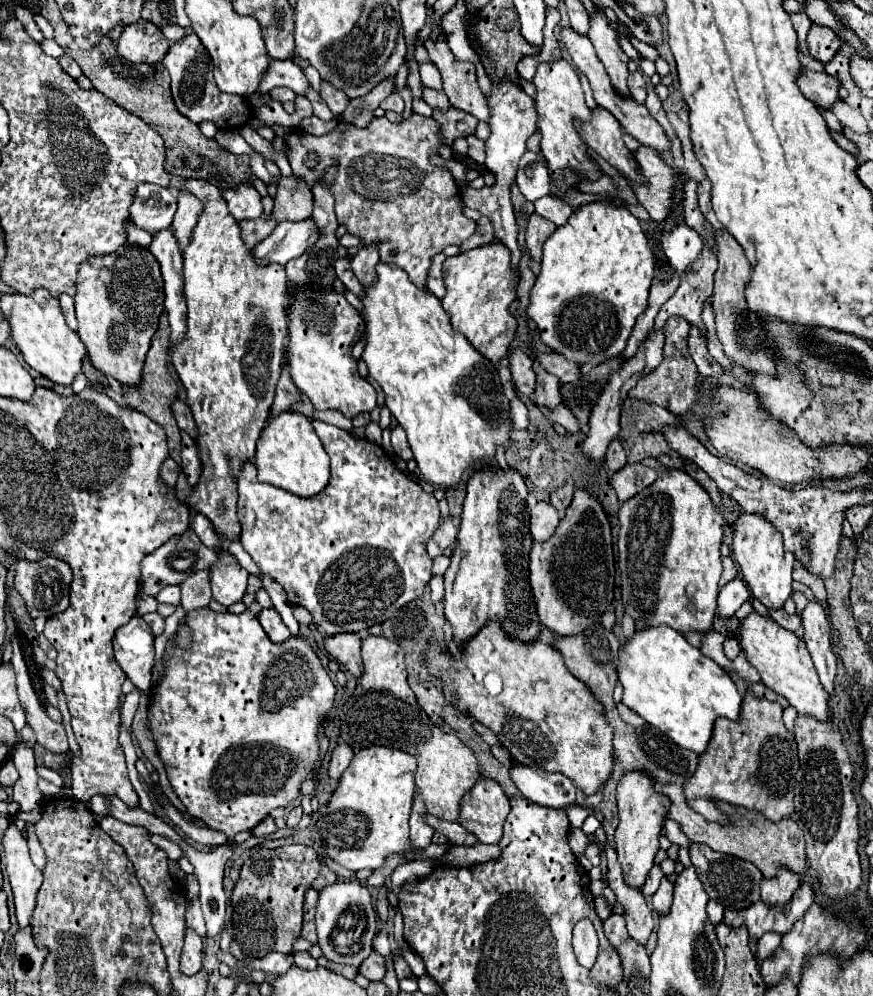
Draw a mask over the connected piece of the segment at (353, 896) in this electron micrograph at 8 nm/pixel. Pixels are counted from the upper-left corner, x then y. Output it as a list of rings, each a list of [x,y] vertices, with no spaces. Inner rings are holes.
[[[343,880],[331,886],[325,886],[319,892],[315,924],[317,924],[317,936],[319,936],[317,944],[323,950],[325,958],[329,958],[331,962],[339,962],[339,964],[361,966],[361,962],[373,950],[371,940],[377,932],[375,910],[373,910],[369,890],[359,880]]]

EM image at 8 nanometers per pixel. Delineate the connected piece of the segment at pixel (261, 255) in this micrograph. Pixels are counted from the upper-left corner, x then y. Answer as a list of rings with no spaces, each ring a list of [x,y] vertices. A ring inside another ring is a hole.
[[[311,218],[299,222],[279,222],[275,232],[253,248],[259,264],[287,264],[299,258],[319,240],[321,232]]]

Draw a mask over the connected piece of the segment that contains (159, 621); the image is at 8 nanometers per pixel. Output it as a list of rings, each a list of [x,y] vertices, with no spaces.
[[[151,612],[151,614],[145,614],[143,620],[151,626],[151,630],[153,630],[155,636],[163,634],[163,630],[165,630],[165,618],[163,616],[159,616],[157,612]]]

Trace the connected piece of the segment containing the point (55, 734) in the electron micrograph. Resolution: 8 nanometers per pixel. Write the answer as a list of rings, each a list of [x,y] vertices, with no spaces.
[[[13,636],[13,658],[11,658],[11,662],[13,662],[15,674],[17,674],[19,700],[21,700],[25,714],[27,714],[27,724],[35,732],[37,742],[43,748],[47,748],[55,754],[69,752],[65,728],[63,728],[63,724],[57,724],[47,716],[45,704],[39,700],[39,696],[37,696],[33,684],[31,684],[31,678],[29,678],[29,672],[27,672],[27,666],[25,666],[25,660],[23,660],[23,654],[19,650],[15,636]]]

